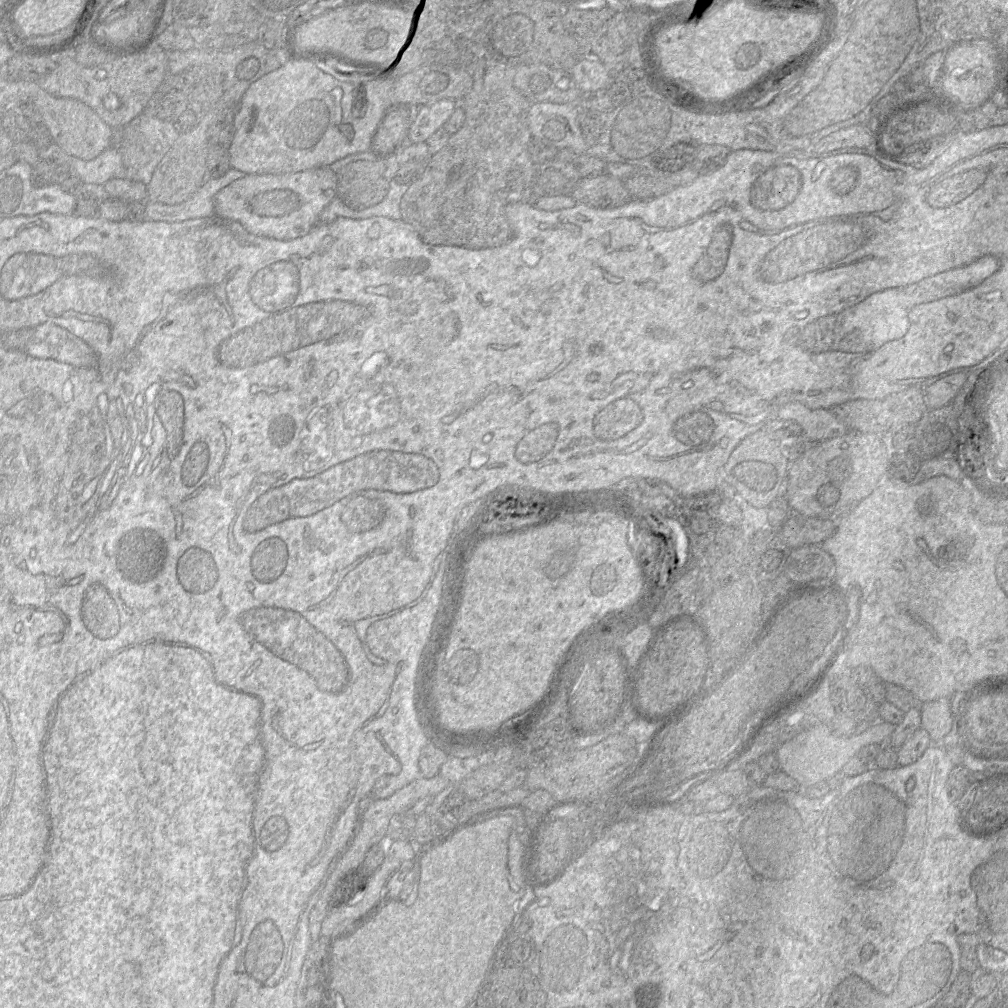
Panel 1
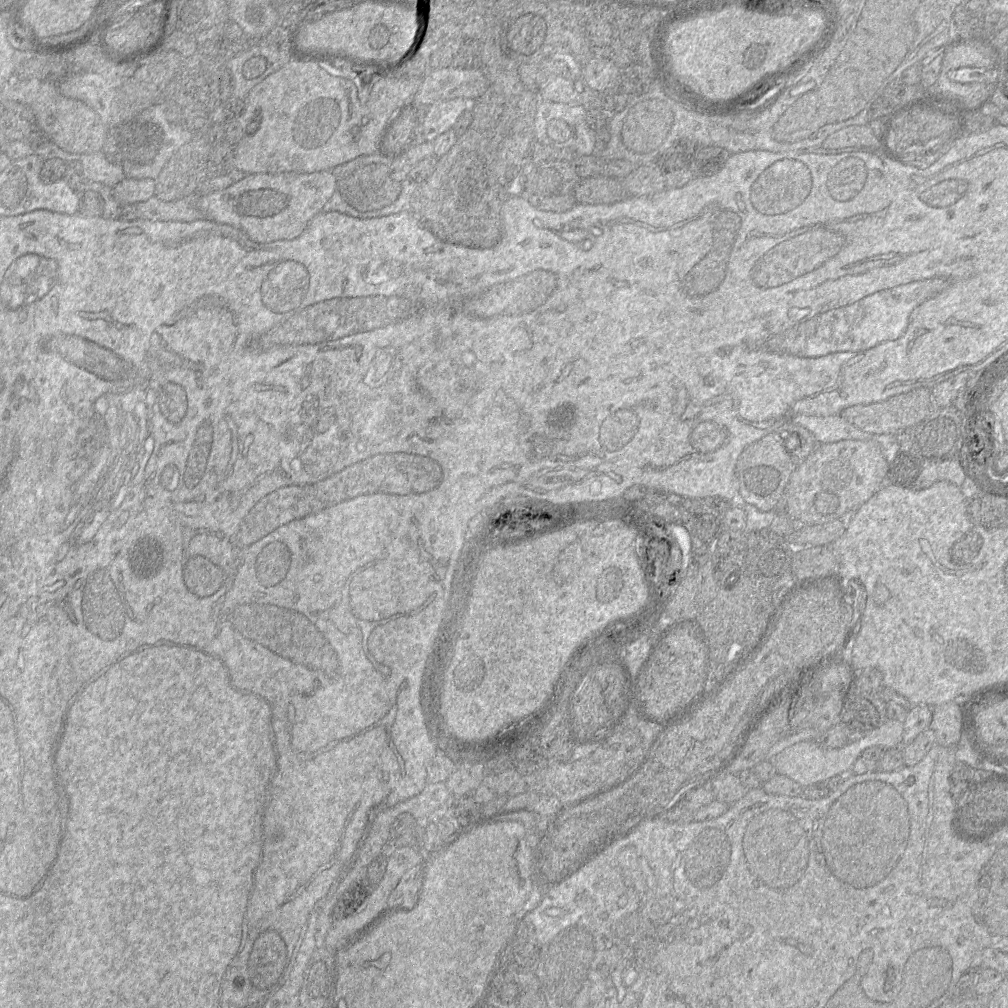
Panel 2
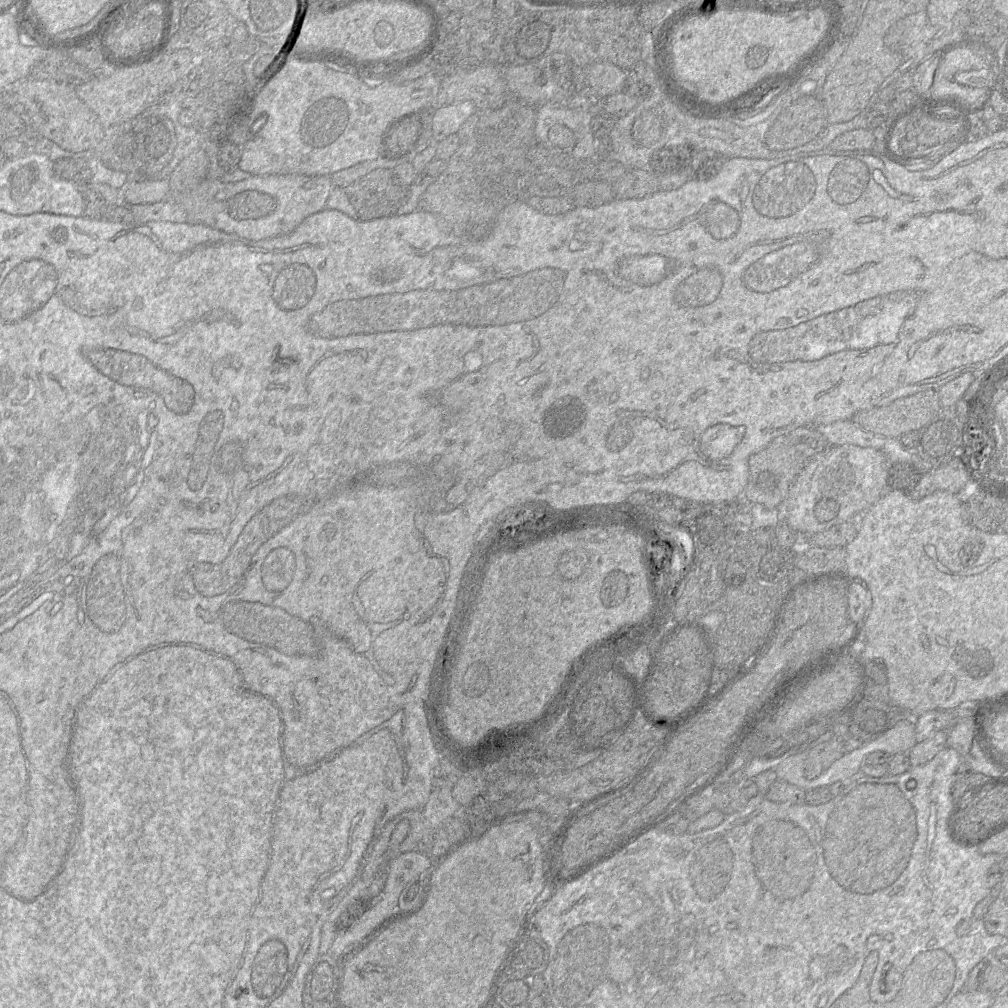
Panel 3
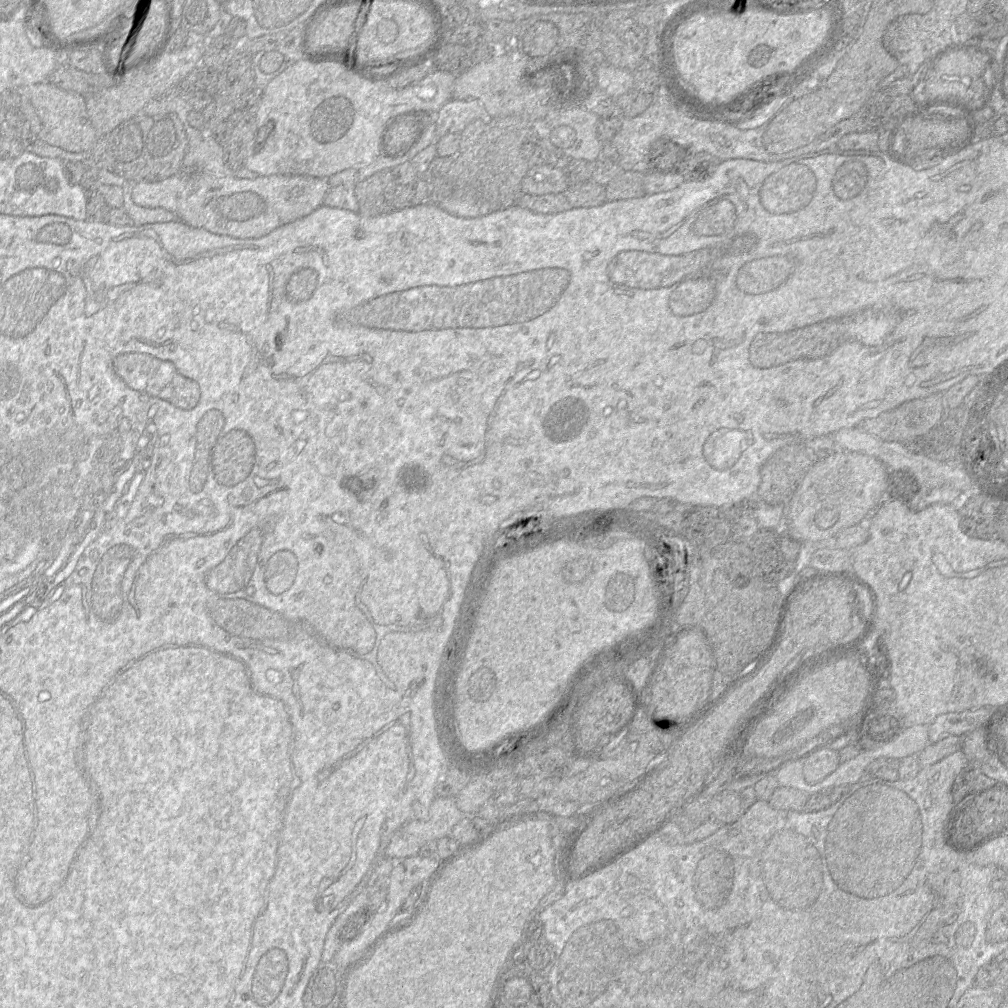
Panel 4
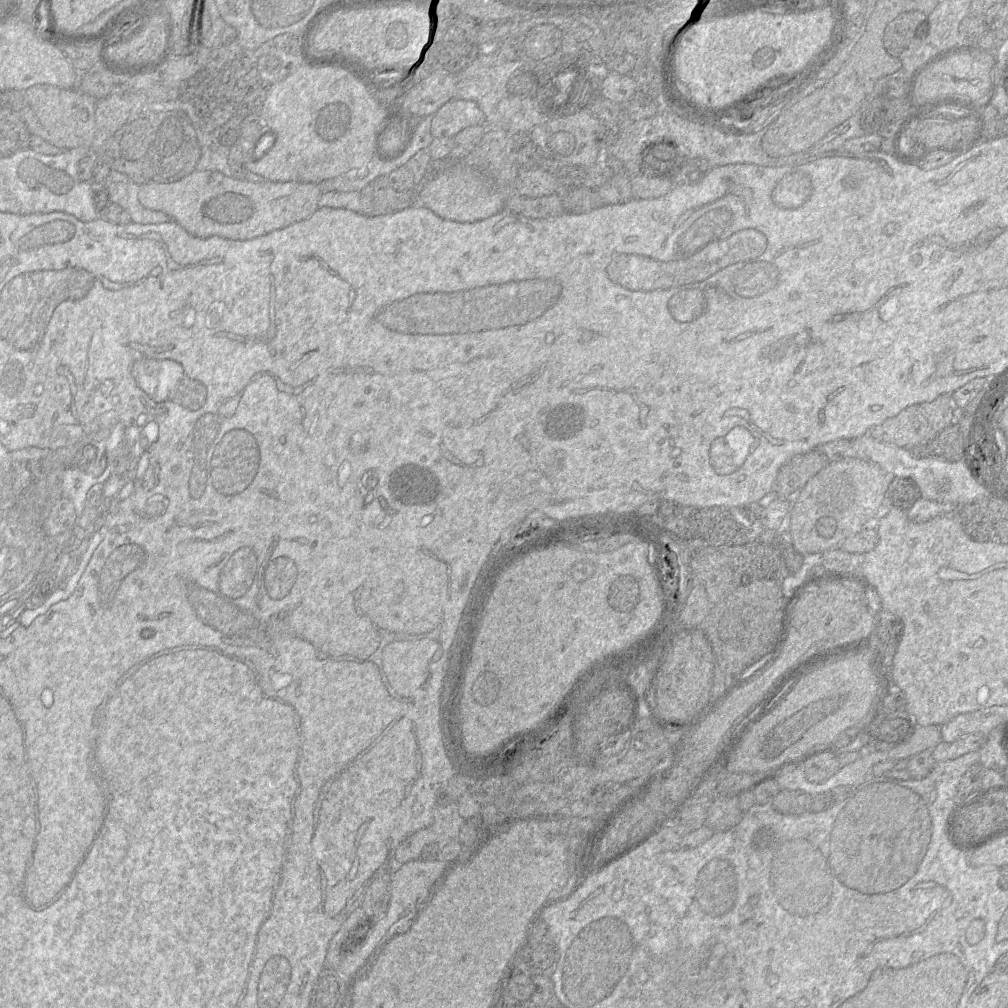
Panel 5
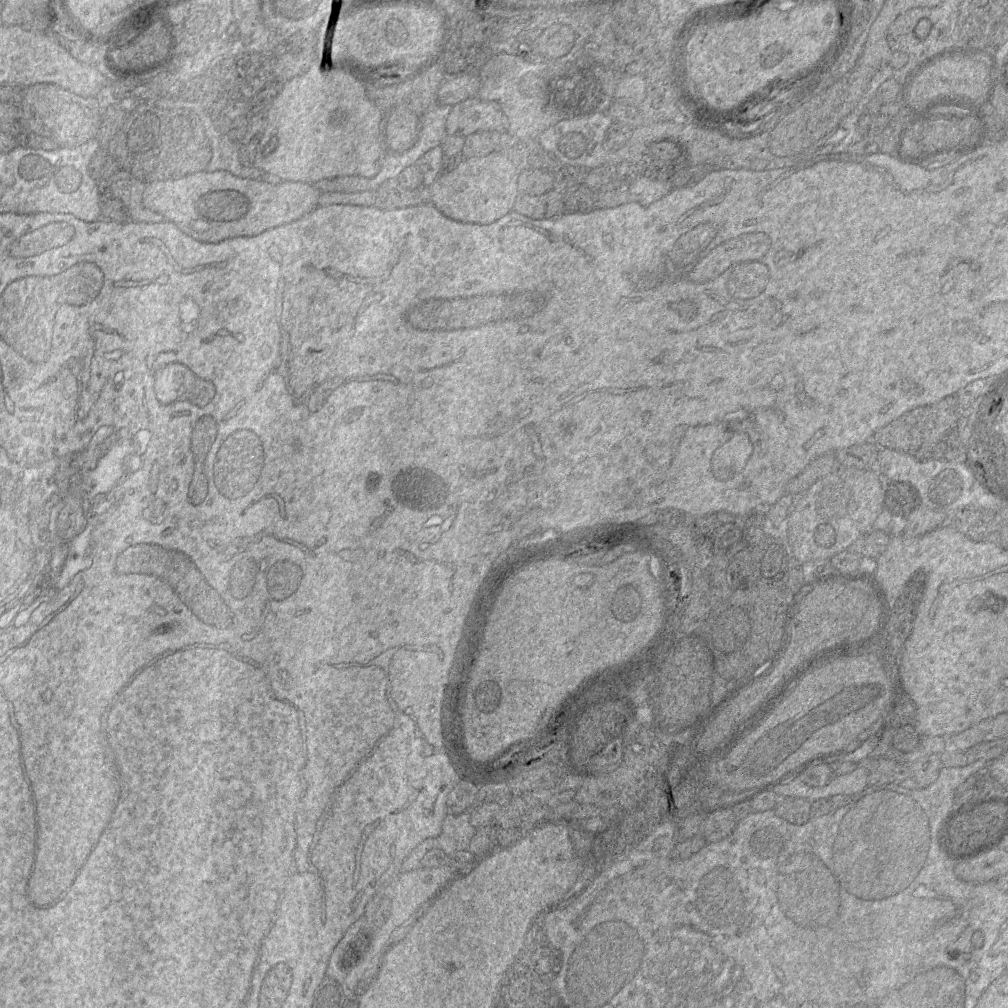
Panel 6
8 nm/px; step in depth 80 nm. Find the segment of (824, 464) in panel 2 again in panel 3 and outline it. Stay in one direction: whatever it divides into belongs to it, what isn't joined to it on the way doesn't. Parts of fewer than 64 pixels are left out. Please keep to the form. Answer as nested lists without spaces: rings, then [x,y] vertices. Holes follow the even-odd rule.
[[[830,445],[825,451],[807,460],[804,468],[791,484],[786,497],[777,506],[780,521],[785,521],[800,536],[825,531],[835,524],[856,521],[886,492],[889,460],[879,450],[858,445]]]

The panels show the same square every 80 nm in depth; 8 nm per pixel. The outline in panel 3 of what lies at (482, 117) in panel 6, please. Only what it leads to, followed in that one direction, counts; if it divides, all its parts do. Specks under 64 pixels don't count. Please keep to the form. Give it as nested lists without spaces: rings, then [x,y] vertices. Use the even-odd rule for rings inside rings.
[[[470,101],[443,105],[434,109],[431,121],[433,142],[439,142],[457,133],[464,121],[476,112],[477,108]]]

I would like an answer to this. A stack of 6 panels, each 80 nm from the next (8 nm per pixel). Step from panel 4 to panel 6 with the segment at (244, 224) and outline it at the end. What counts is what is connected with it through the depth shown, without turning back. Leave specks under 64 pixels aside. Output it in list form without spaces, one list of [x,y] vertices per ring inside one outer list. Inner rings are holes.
[[[206,170],[174,180],[146,184],[143,205],[161,214],[190,237],[207,243],[234,237],[252,237],[296,221],[318,205],[320,191],[310,183],[282,181],[270,184],[261,179],[237,177],[225,170]]]

